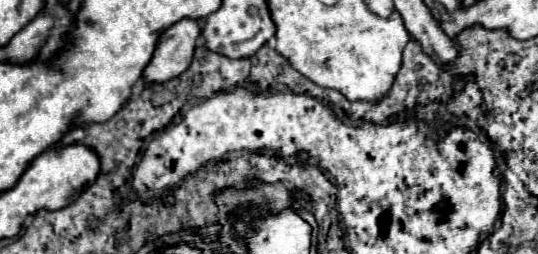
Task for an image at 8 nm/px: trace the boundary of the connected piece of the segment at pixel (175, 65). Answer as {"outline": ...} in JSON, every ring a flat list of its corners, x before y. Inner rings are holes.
{"outline":[[183,19,171,25,157,49,155,57,145,69,145,83,147,81,169,81,187,69,191,63,193,51,201,37,201,19]]}

